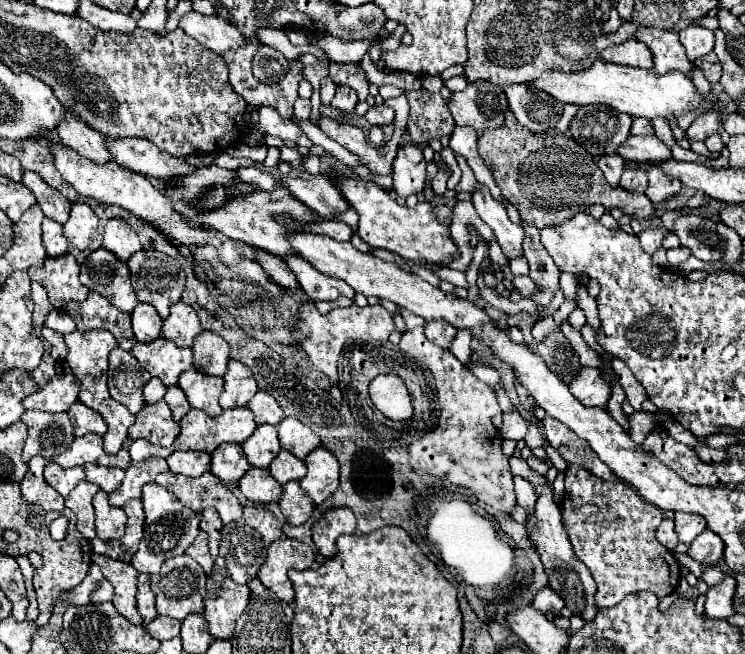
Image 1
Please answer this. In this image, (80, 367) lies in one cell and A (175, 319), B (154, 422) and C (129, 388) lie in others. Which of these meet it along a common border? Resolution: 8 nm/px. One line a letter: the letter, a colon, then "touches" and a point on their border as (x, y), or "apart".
A: apart
B: touches (131, 425)
C: touches (107, 386)

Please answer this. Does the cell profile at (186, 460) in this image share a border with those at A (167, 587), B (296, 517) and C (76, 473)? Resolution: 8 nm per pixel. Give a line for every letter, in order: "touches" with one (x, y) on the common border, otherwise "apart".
A: apart
B: apart
C: apart

